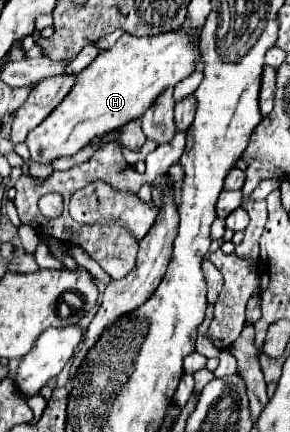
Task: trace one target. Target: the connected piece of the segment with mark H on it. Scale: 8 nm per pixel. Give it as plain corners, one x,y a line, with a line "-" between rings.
184,28
158,36
122,34
112,48
102,50
98,58
78,74
74,88
62,104
28,134
30,160
48,164
58,156
72,156
92,138
140,118
164,90
174,88
194,72
200,54
200,38
192,38

